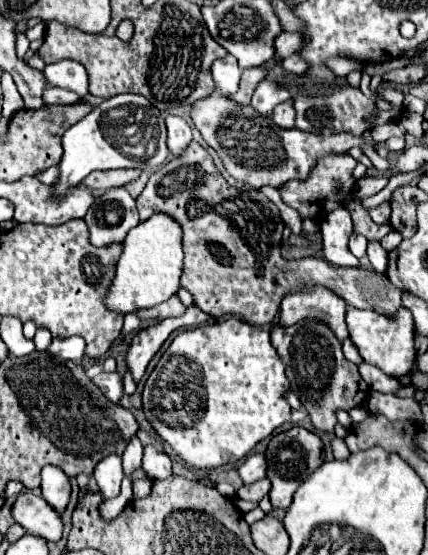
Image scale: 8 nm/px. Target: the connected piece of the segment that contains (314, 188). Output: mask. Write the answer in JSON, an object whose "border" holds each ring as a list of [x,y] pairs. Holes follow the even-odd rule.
{"border":[[[349,154],[325,156],[321,162],[317,162],[317,166],[313,168],[313,174],[309,176],[307,182],[291,180],[291,182],[285,182],[283,186],[279,186],[281,198],[287,206],[295,208],[303,220],[311,218],[311,220],[319,222],[323,216],[333,212],[335,208],[347,206],[351,202],[351,194],[355,190],[355,180],[353,180],[353,168],[355,166],[357,166],[357,160]],[[343,182],[345,182],[345,190],[343,190]]]}

